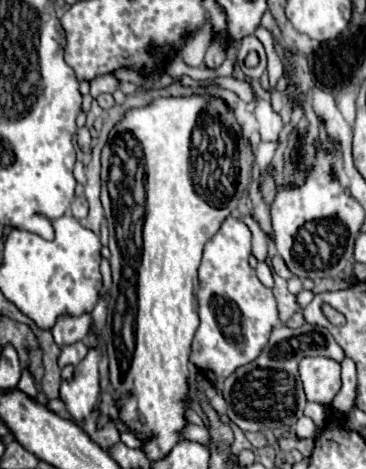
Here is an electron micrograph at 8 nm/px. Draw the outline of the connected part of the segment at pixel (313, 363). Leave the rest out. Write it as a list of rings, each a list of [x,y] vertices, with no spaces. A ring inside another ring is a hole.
[[[304,358],[300,360],[300,378],[306,398],[332,410],[332,400],[342,388],[340,364],[330,358]]]

